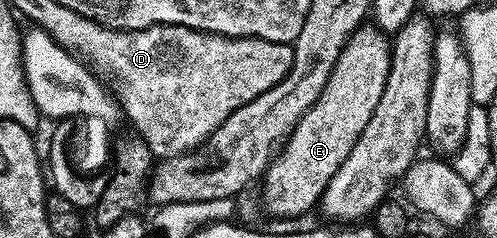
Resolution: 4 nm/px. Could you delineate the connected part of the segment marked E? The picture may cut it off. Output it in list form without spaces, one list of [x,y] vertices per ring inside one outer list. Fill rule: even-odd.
[[[368,28],[357,29],[356,34],[349,40],[338,59],[338,67],[334,67],[334,75],[330,75],[330,83],[326,83],[326,91],[322,91],[322,99],[318,99],[318,103],[314,103],[314,107],[305,115],[302,123],[298,123],[298,127],[292,132],[292,138],[285,143],[268,172],[264,174],[264,209],[270,216],[280,217],[279,219],[308,217],[311,209],[315,210],[321,204],[331,180],[350,159],[351,152],[362,139],[363,132],[370,125],[378,105],[382,103],[383,93],[391,75],[393,42],[389,34],[379,28]]]

